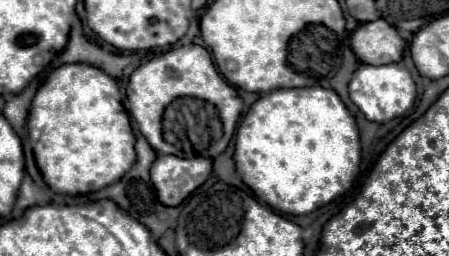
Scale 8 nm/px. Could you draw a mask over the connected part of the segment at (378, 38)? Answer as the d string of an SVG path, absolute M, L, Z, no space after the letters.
M382 19L362 23L352 33L350 41L356 57L368 65L398 63L402 59L402 51L406 45L398 31Z

